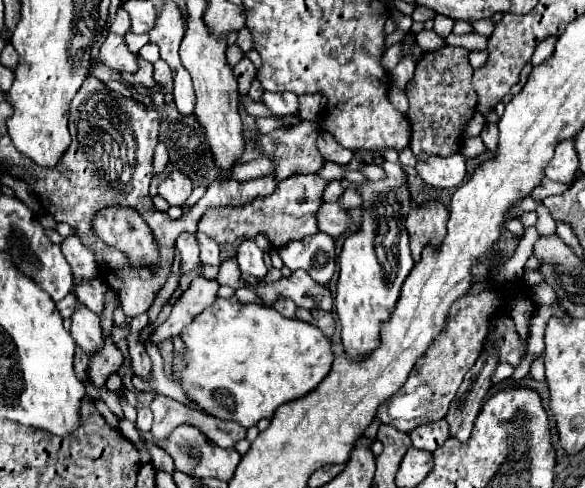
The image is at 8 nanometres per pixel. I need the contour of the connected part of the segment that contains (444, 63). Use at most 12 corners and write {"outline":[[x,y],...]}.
{"outline":[[469,51],[425,53],[407,85],[411,151],[459,153],[477,97]]}

